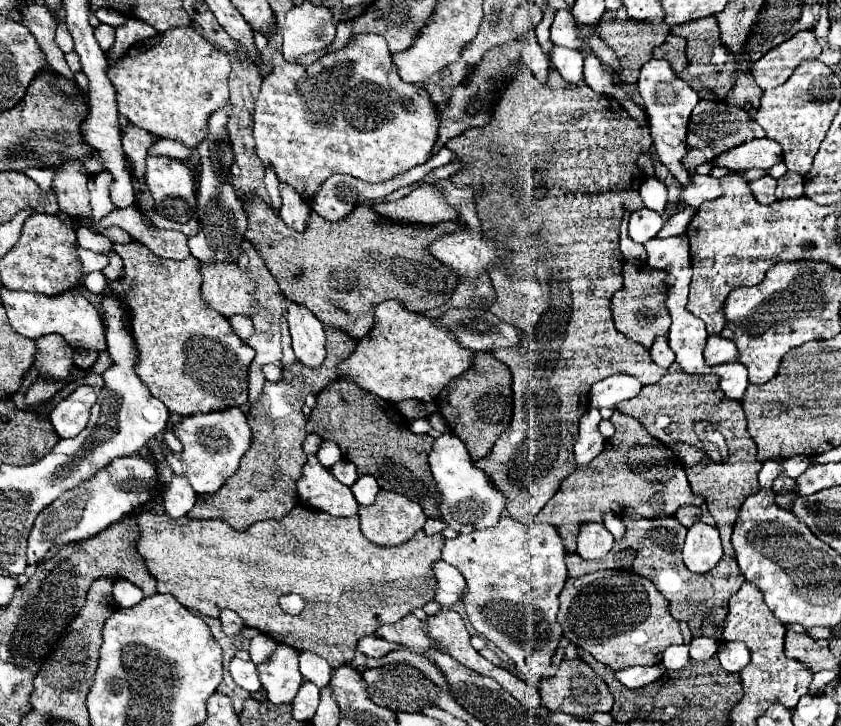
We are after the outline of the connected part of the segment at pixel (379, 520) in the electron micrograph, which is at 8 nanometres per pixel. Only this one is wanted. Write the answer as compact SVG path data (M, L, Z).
M381 490L377 494L375 504L359 508L361 532L375 544L403 544L413 536L413 532L421 530L427 516L413 500Z

